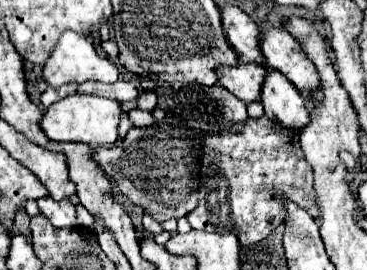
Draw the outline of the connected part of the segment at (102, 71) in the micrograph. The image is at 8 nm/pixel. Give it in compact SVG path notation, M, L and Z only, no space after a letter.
M67 29L59 35L59 39L57 39L55 47L51 49L47 61L43 63L43 81L51 87L61 87L61 85L71 83L71 81L75 81L75 83L83 83L83 81L115 83L117 79L119 79L119 71L117 71L115 63L111 63L107 59L101 59L95 53L93 43L87 37L83 37L83 35L79 35L71 29Z

